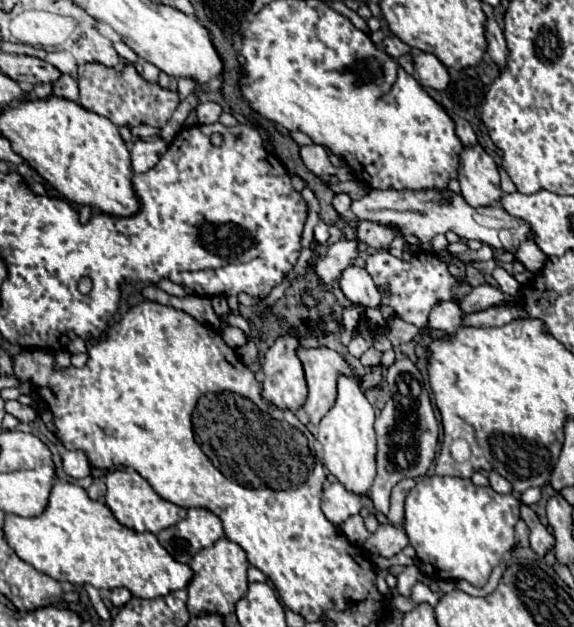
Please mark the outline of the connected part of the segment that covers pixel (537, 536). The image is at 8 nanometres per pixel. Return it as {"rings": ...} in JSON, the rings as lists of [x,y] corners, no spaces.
{"rings":[[[522,504],[520,506],[520,517],[525,519],[525,523],[529,525],[530,533],[530,547],[537,553],[537,555],[545,555],[547,553],[547,549],[551,549],[553,547],[553,543],[555,543],[555,539],[553,539],[553,535],[539,523],[539,519],[537,519],[537,515],[533,513],[533,510],[527,506]]]}

